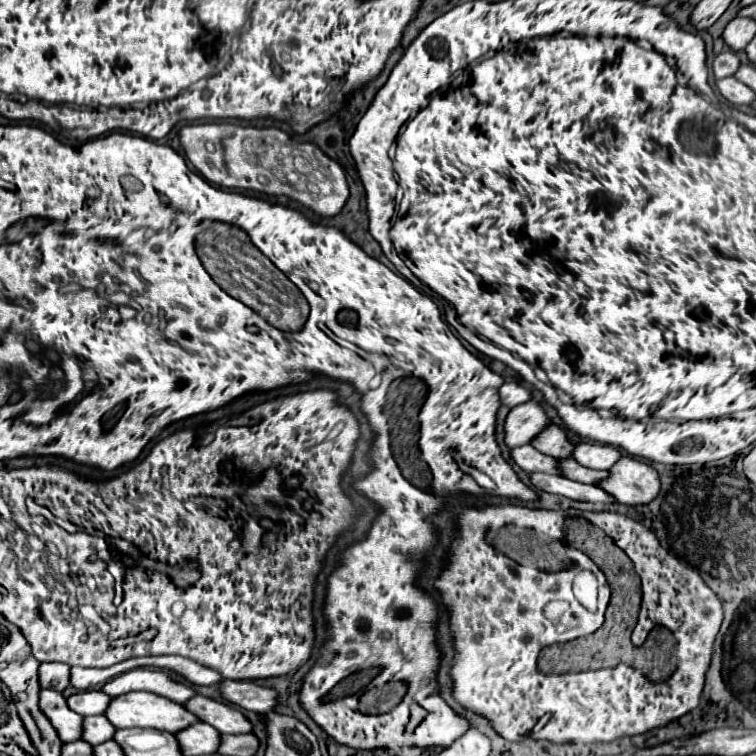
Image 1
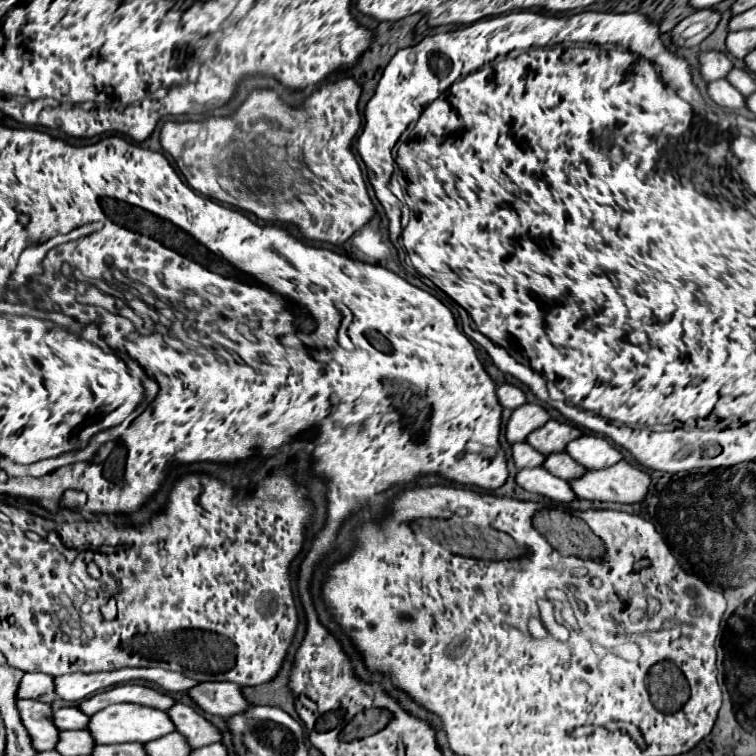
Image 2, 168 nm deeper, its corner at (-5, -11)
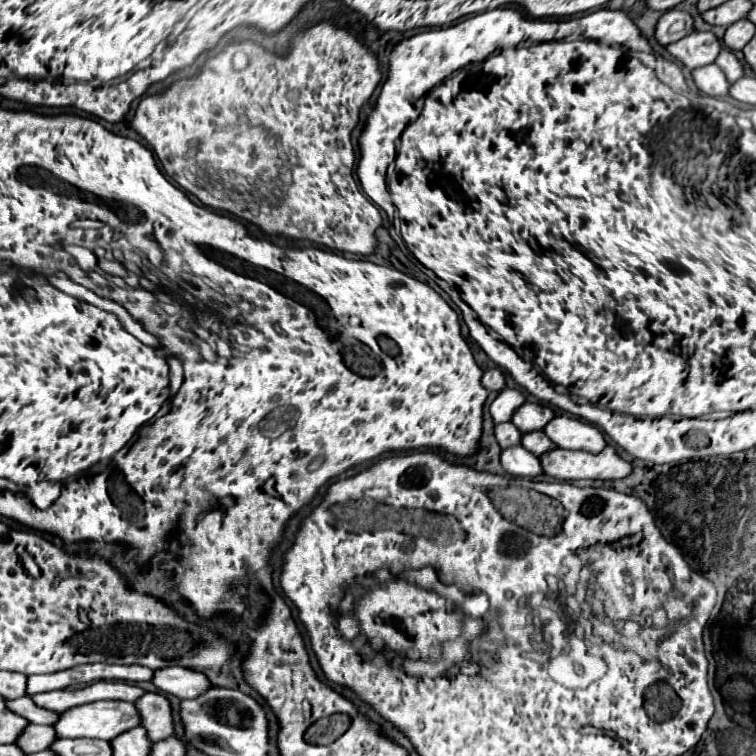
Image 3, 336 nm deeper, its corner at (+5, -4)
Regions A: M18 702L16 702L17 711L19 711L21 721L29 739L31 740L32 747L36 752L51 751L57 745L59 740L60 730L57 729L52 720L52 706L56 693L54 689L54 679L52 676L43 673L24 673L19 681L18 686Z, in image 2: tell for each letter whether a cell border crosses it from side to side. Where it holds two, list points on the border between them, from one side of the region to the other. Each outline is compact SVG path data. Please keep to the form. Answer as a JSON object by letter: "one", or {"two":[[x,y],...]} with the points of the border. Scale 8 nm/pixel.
{"A":{"two":[[18,699],[36,699],[45,701],[50,705]]}}

